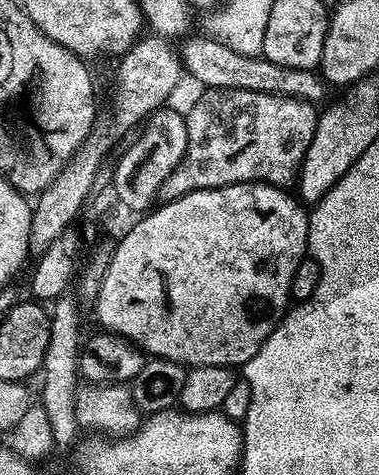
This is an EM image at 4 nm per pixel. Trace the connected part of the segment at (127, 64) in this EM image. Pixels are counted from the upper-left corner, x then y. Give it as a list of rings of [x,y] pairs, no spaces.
[[[165,41],[133,42],[120,58],[121,66],[117,69],[117,106],[113,113],[123,128],[132,125],[140,126],[150,115],[166,104],[165,101],[177,89],[177,84],[183,77],[182,54],[172,49]]]

